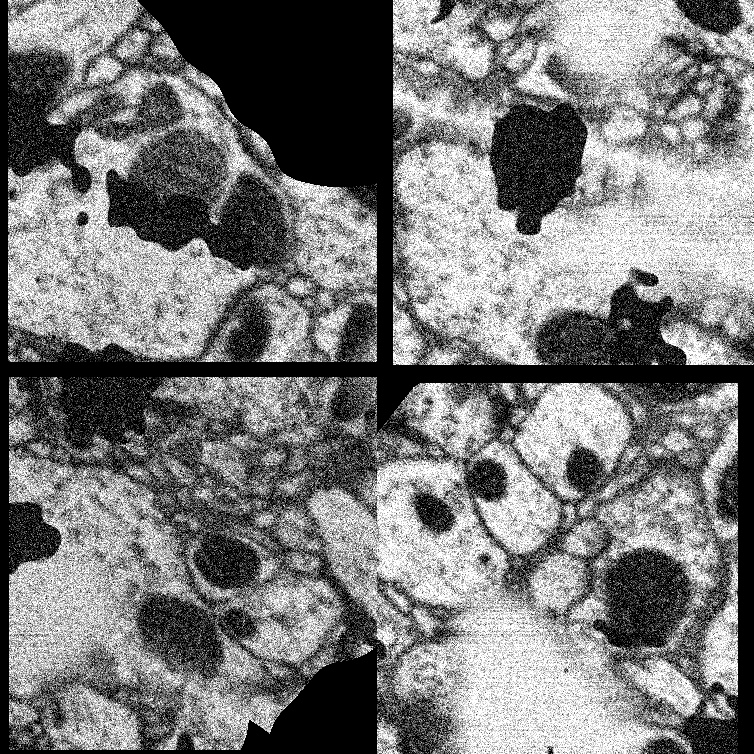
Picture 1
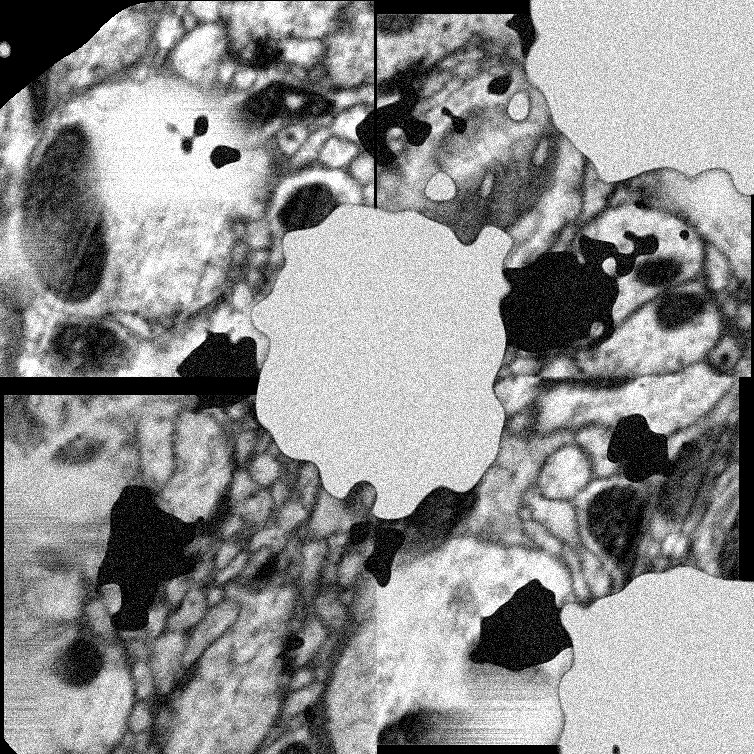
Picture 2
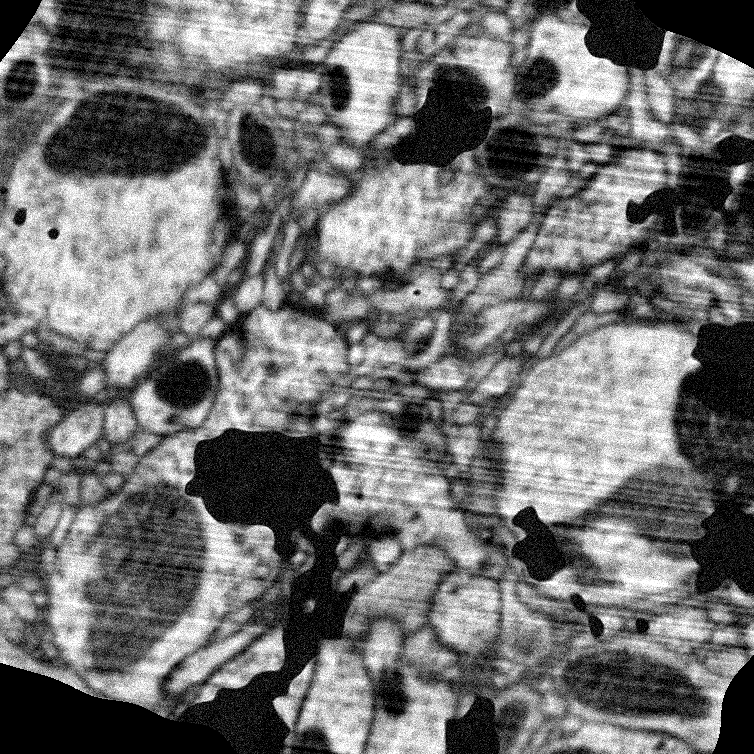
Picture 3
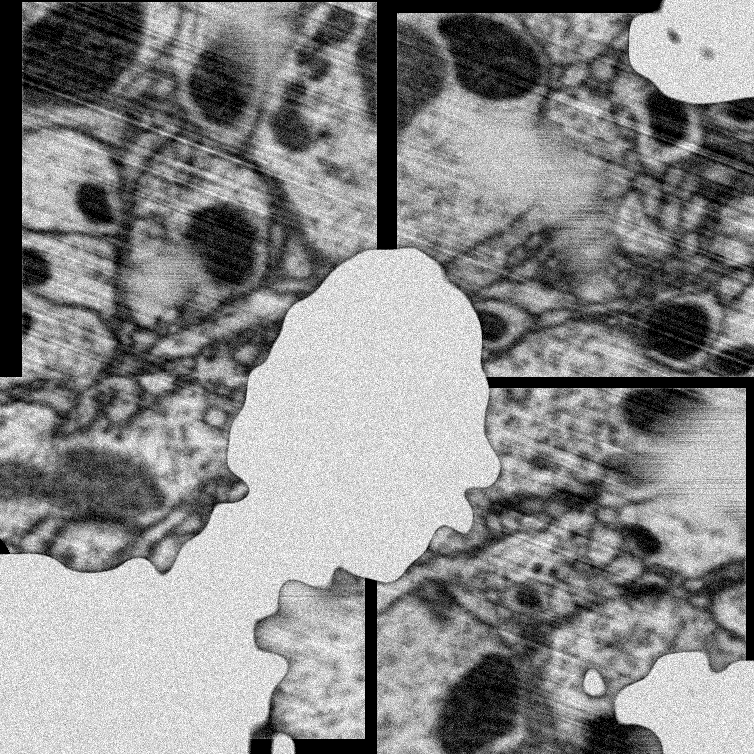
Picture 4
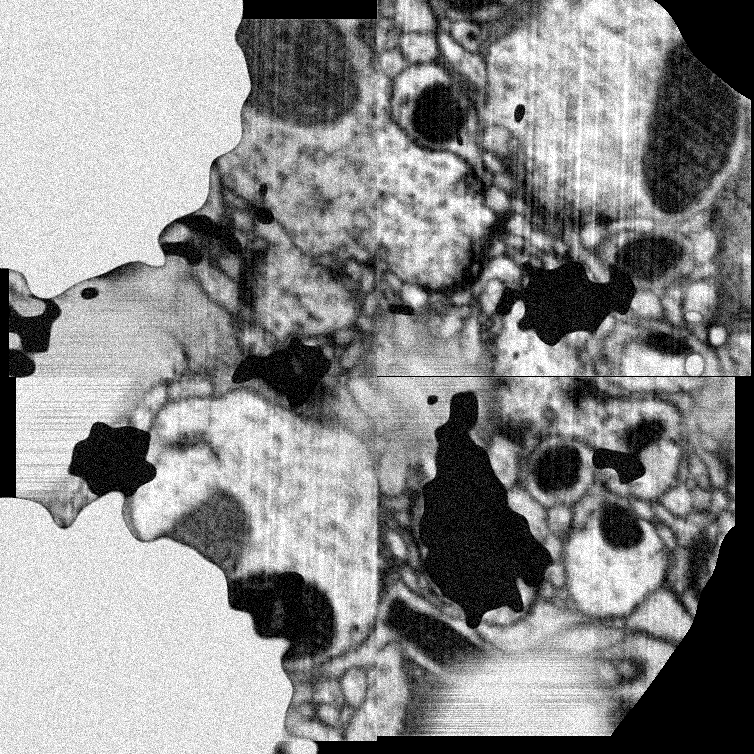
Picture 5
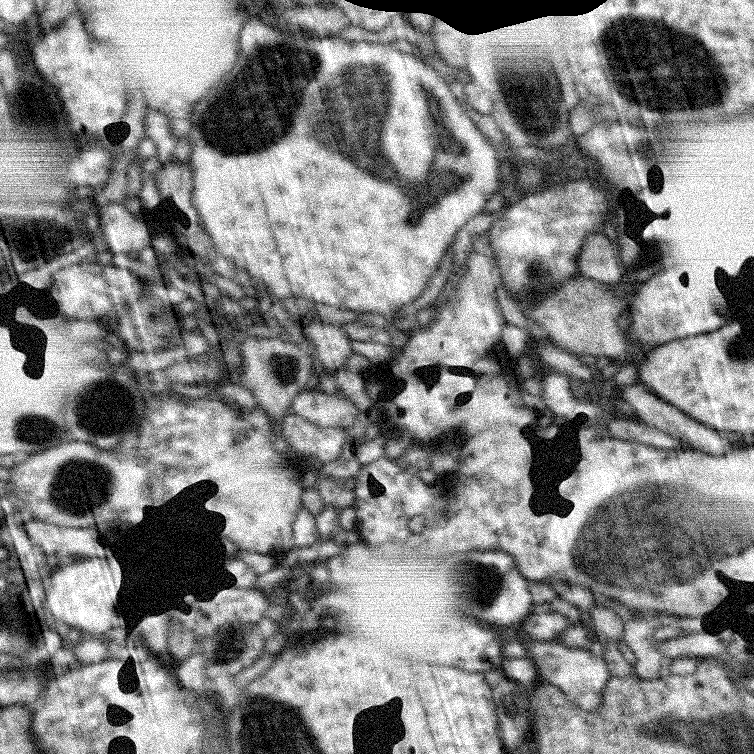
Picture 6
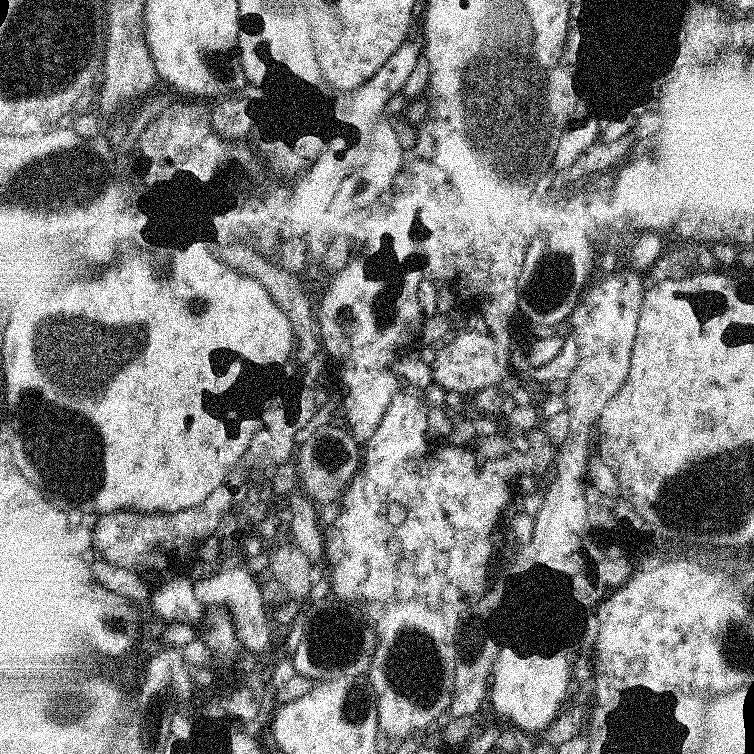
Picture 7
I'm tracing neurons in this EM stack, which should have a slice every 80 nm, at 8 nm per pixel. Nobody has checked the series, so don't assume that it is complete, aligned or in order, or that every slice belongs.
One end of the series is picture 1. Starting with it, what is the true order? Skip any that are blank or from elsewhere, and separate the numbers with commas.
1, 4, 7, 6, 3, 5, 2

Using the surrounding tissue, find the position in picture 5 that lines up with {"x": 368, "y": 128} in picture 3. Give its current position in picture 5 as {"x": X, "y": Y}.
{"x": 629, "y": 363}

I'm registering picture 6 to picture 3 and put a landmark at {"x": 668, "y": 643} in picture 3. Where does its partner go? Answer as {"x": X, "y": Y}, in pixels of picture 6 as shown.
{"x": 462, "y": 43}

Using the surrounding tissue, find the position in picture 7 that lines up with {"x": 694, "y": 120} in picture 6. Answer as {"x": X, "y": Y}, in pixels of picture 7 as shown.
{"x": 97, "y": 20}

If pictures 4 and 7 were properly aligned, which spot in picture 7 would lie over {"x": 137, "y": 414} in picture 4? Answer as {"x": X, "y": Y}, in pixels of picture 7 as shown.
{"x": 434, "y": 138}

